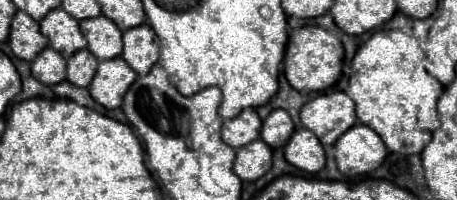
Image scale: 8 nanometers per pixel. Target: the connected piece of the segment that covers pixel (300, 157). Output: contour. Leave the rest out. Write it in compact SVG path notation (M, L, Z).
M296 129L284 149L286 159L308 173L318 173L326 163L326 147L310 129Z

